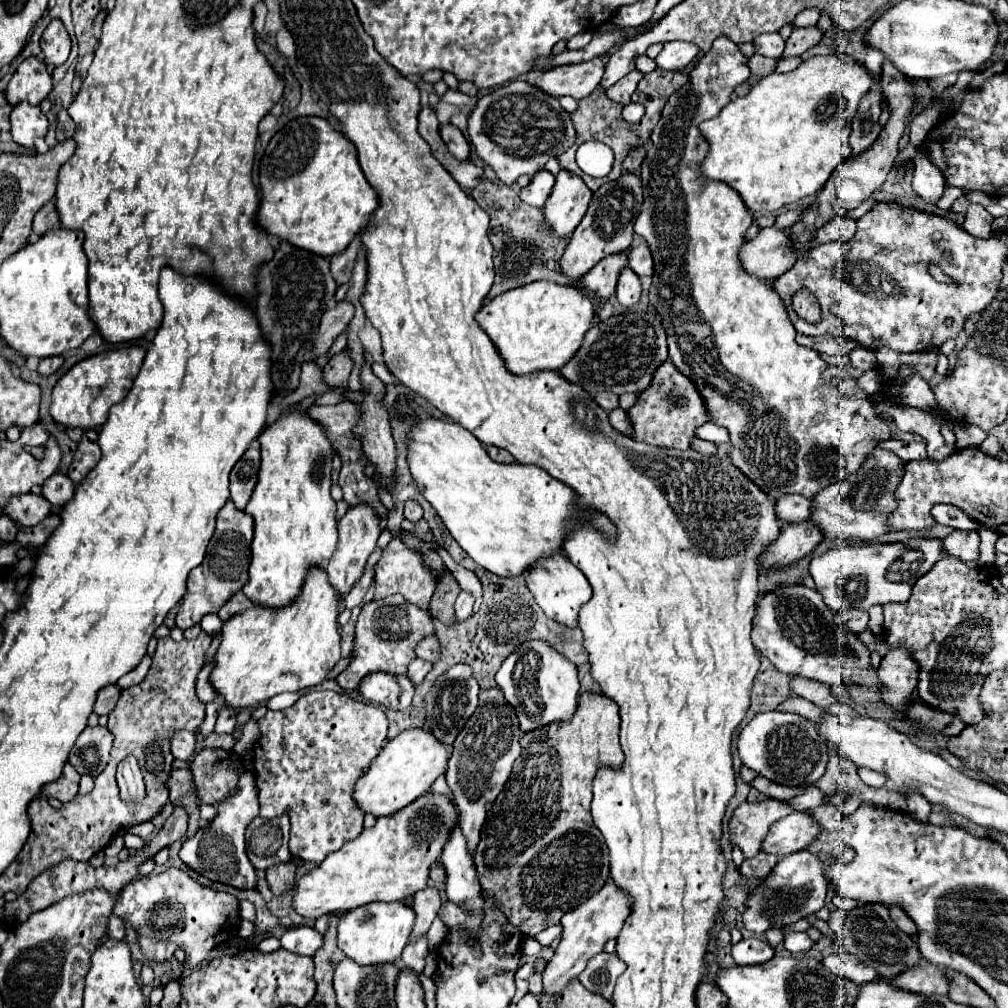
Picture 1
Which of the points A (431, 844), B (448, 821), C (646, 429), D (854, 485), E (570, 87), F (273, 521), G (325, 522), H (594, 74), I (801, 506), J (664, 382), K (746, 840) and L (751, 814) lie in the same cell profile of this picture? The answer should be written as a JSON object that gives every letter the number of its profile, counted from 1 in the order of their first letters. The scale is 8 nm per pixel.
{"A":1,"B":1,"C":2,"D":3,"E":4,"F":5,"G":5,"H":4,"I":6,"J":2,"K":7,"L":7}

